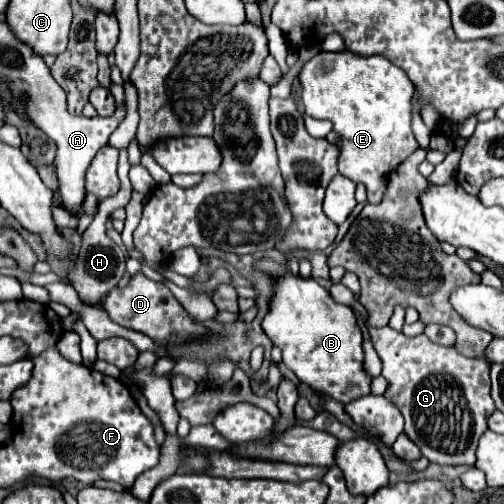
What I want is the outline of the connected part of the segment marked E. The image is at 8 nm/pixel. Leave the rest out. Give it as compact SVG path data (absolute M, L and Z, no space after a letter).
M321 51L303 65L297 79L301 83L301 101L305 105L305 113L315 119L331 121L333 131L339 133L339 139L335 141L335 145L339 147L339 173L355 183L363 183L367 187L369 203L381 203L387 189L389 173L397 169L397 165L401 165L401 161L405 161L415 149L419 149L419 143L415 141L415 135L411 131L413 83L409 81L407 73L381 55L361 57L351 51Z

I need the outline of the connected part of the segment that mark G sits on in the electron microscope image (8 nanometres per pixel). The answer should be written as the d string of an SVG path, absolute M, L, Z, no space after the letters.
M389 325L369 327L369 333L383 363L381 375L389 383L385 397L405 417L407 437L431 463L475 465L477 441L487 429L487 415L495 411L489 395L489 363L463 357L455 347L437 345L425 333L407 337Z

